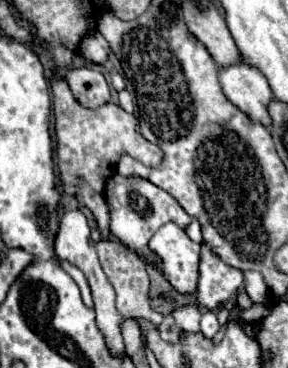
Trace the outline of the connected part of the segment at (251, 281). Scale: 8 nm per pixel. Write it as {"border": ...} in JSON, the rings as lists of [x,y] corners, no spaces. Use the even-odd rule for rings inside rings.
{"border":[[[246,271],[244,273],[244,289],[254,303],[270,303],[270,299],[272,299],[272,295],[268,291],[268,285],[264,283],[262,275],[256,273],[256,271]]]}

